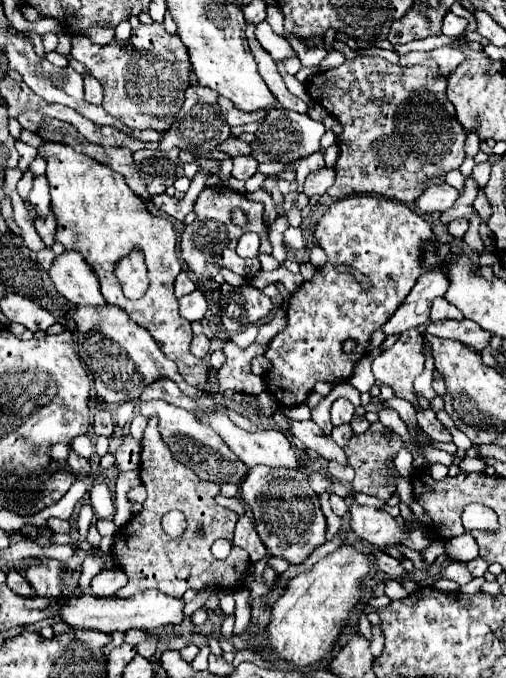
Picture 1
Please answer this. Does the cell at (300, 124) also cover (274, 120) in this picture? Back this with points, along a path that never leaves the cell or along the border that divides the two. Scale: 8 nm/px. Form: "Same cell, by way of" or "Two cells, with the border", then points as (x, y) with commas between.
Same cell, by way of (287, 125)

